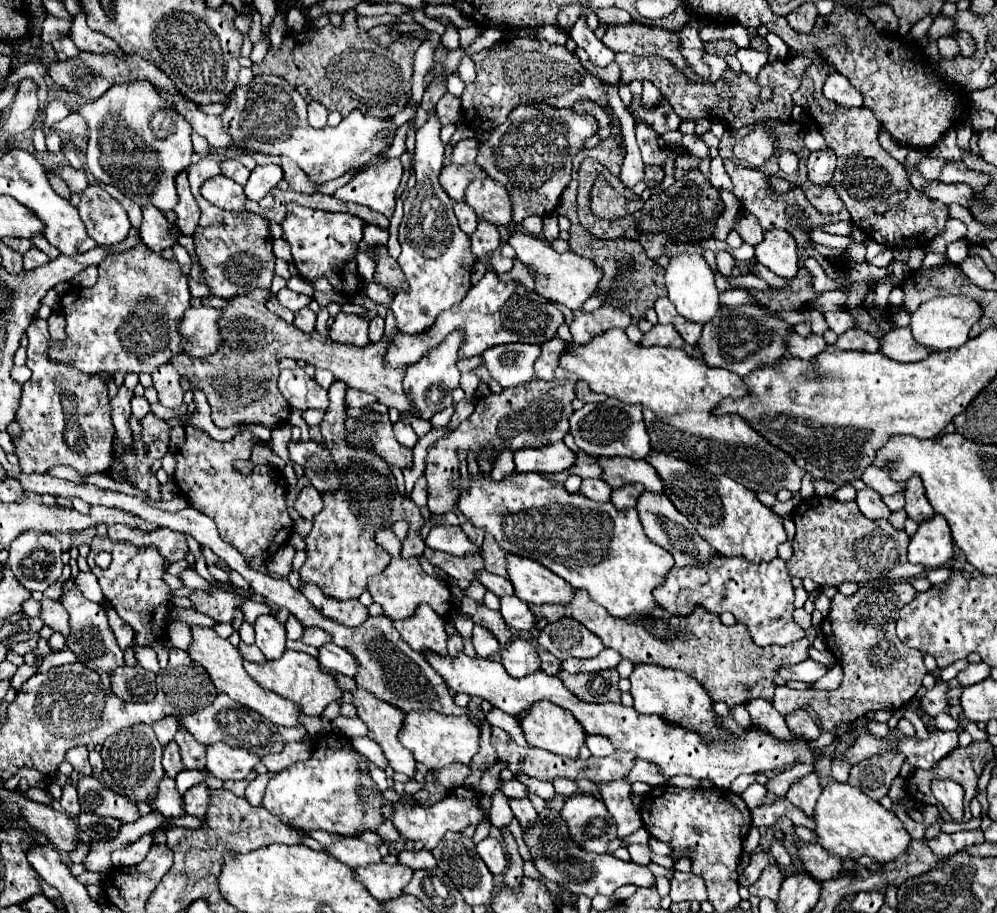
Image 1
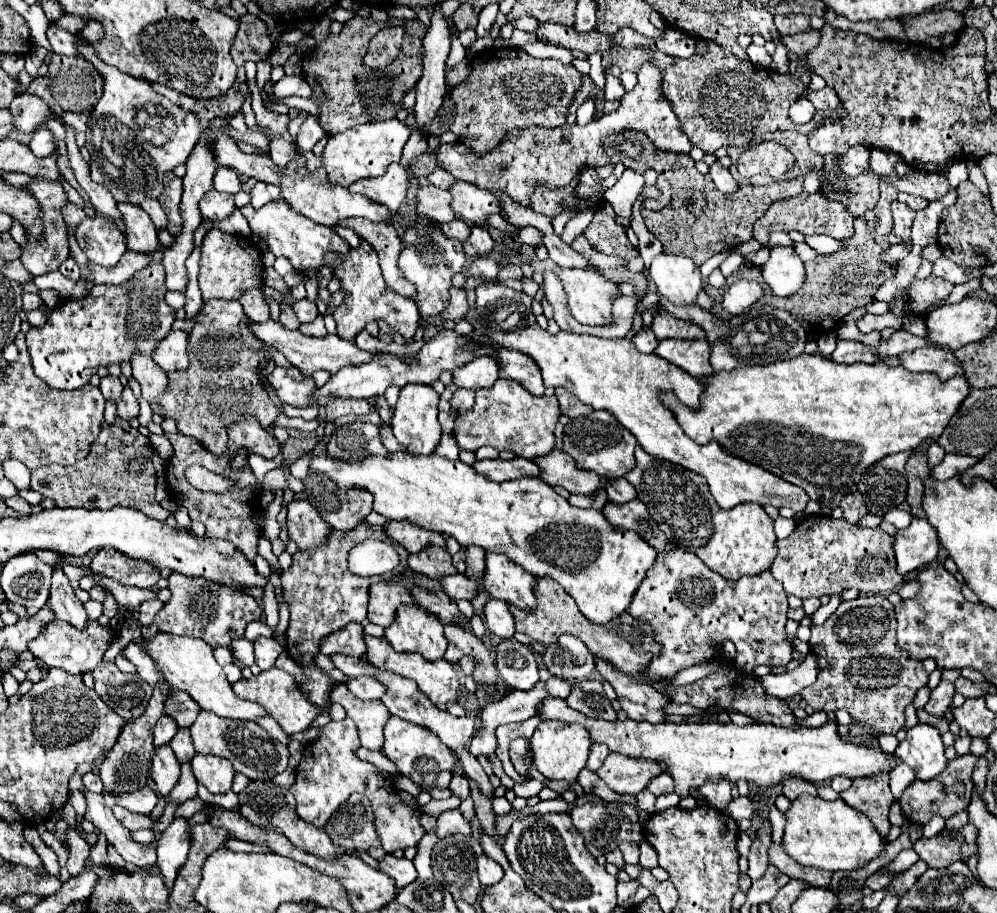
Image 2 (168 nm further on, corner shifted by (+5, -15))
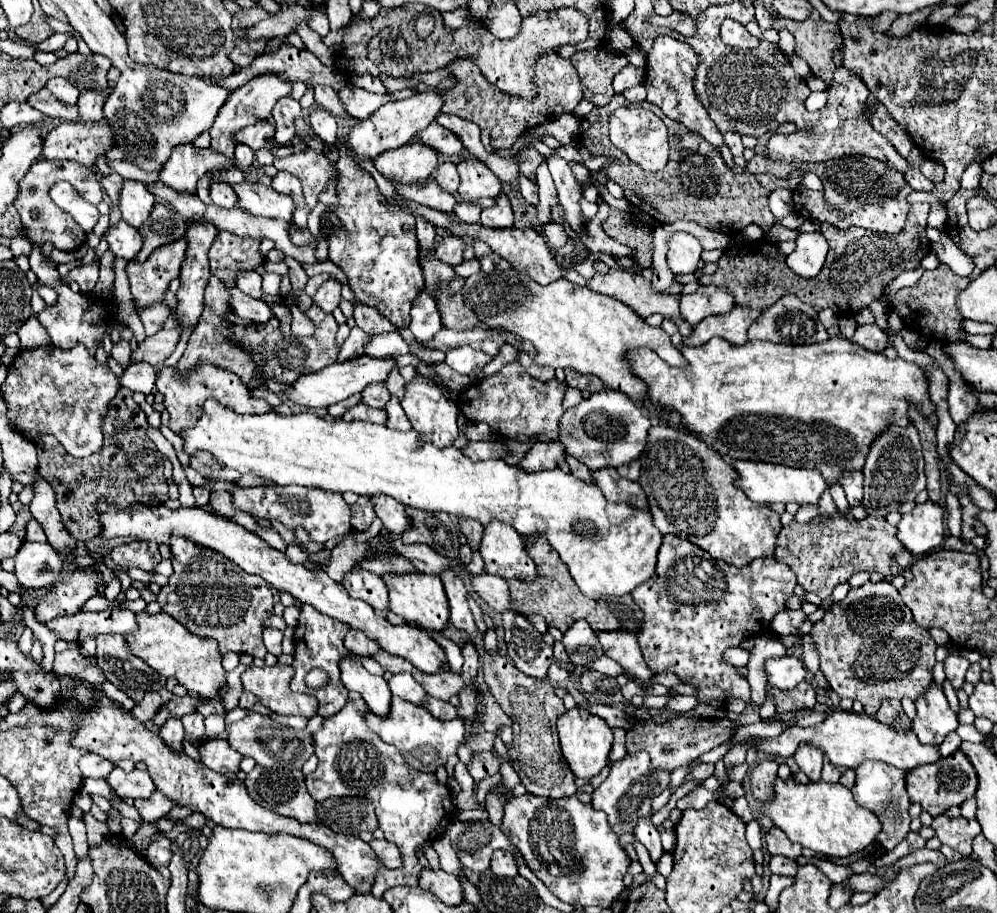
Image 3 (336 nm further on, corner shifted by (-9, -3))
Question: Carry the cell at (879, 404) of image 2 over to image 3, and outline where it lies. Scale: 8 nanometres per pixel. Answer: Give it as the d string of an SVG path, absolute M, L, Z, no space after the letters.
M711 338L707 344L699 346L699 348L681 348L687 366L685 368L673 368L667 362L663 362L653 350L631 350L627 352L627 360L631 364L631 370L637 378L641 378L647 384L647 400L643 402L641 408L645 408L649 412L649 416L657 416L659 410L675 410L681 416L681 426L685 430L689 430L691 434L695 434L699 440L703 440L707 446L711 446L715 452L719 452L725 460L735 462L735 460L753 460L753 462L771 462L771 464L783 464L783 466L793 466L793 468L815 468L823 474L823 478L829 484L837 484L839 478L843 476L845 470L863 470L863 460L865 454L869 450L869 444L891 424L909 424L907 420L907 412L909 406L915 404L925 416L935 414L935 404L929 400L929 380L927 374L921 366L905 362L901 358L895 360L887 360L883 354L877 352L869 352L865 348L859 348L855 342L847 340L847 338L829 338L825 342L817 342L817 344L809 344L809 346L791 346L791 344L775 344L775 342L747 342L743 346L735 346L735 344L727 344L727 340L723 338Z

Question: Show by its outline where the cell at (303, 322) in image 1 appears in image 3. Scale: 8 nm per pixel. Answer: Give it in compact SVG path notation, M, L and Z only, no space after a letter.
M285 256L283 262L289 266L291 286L297 288L297 290L303 290L303 288L305 288L305 282L307 282L307 274L305 274L305 270L301 268L301 264L299 264L295 258L289 258L289 256Z

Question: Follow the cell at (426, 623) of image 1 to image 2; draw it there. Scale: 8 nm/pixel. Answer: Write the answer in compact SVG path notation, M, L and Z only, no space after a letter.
M413 606L397 610L397 618L385 628L385 638L395 652L417 652L427 660L439 660L445 654L447 640L437 616Z

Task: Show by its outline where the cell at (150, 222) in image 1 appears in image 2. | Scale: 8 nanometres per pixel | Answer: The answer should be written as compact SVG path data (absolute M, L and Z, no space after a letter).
M119 204L119 210L125 220L127 248L133 252L155 252L159 248L159 242L149 214L133 204Z

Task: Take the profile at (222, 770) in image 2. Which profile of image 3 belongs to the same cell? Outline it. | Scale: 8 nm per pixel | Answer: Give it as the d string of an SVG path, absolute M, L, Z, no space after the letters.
M205 740L197 746L201 762L213 772L237 772L243 756L235 752L227 740Z

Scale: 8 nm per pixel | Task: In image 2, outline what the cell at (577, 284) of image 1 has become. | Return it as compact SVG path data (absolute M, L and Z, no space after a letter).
M535 260L529 262L529 266L533 268L533 272L557 272L563 290L567 294L567 304L571 310L571 316L579 322L579 324L589 324L589 326L597 326L597 324L609 324L611 320L611 296L617 296L617 284L605 280L599 272L595 270L575 270L575 268L557 268L557 264L553 264L553 260Z

